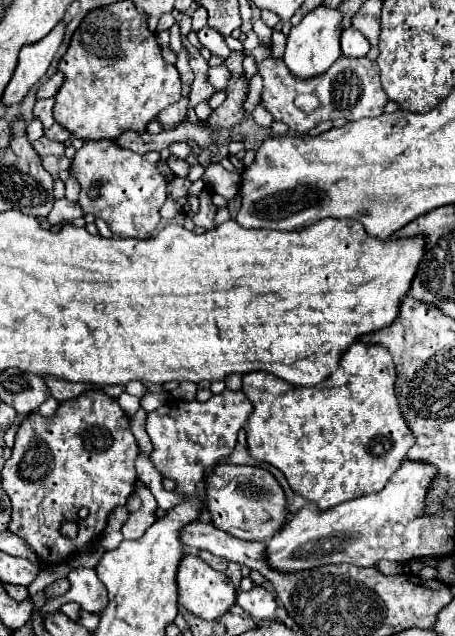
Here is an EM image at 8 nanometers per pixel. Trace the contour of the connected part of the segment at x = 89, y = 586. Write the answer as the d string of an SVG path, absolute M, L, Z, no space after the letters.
M77 567L69 571L71 589L62 596L47 599L41 610L41 617L47 613L61 609L70 601L77 601L89 613L101 613L105 609L105 587L101 585L97 573L87 567Z

